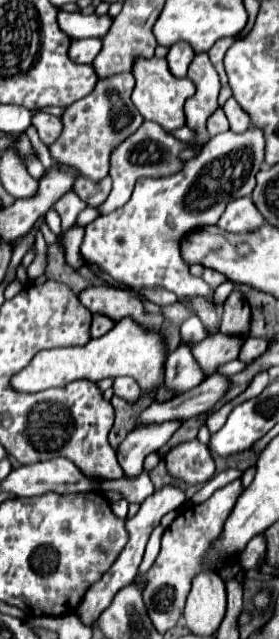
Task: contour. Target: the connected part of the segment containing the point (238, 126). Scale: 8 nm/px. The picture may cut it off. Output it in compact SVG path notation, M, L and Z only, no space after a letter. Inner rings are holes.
M229 98L221 108L223 108L223 112L225 112L225 116L227 116L233 132L243 132L243 130L247 130L247 124L251 124L251 122L249 122L249 116L247 116L247 112L235 102L235 98Z

